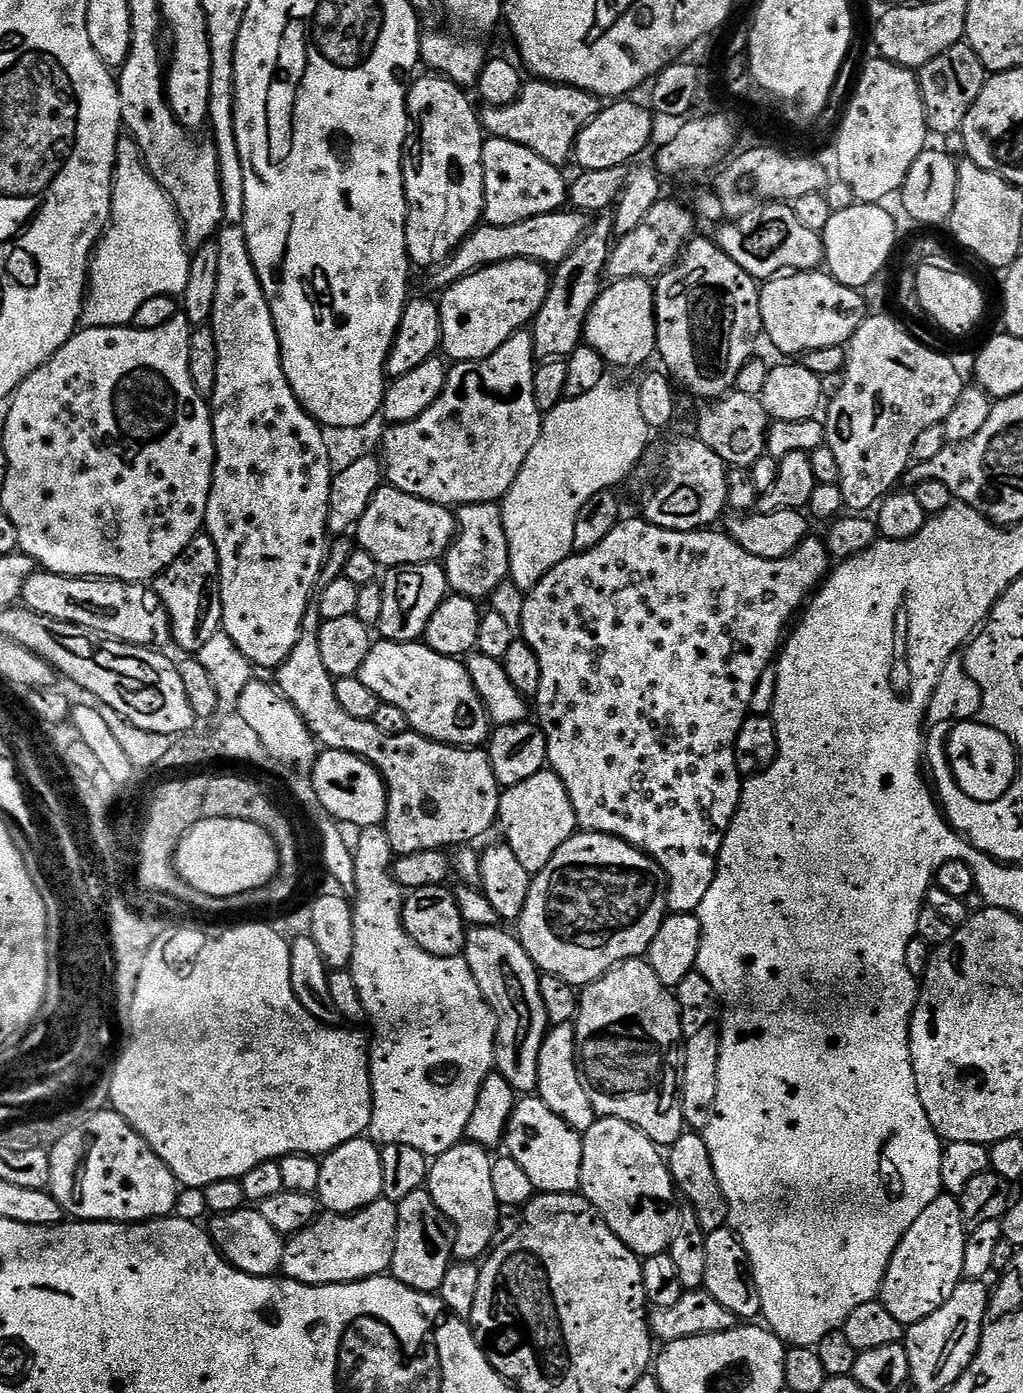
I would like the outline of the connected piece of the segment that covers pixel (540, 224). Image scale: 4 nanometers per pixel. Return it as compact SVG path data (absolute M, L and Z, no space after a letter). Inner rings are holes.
M575 210L538 214L538 218L526 218L526 222L518 222L510 226L485 223L483 226L476 227L456 247L455 252L435 269L437 289L443 290L449 284L457 284L464 276L507 260L537 260L539 264L545 266L560 264L580 245L580 240L588 235L589 227L589 217Z

